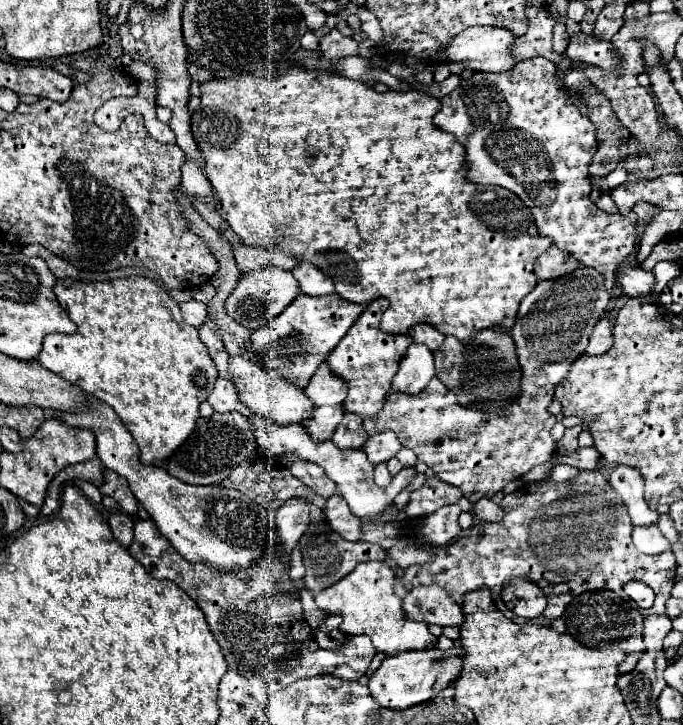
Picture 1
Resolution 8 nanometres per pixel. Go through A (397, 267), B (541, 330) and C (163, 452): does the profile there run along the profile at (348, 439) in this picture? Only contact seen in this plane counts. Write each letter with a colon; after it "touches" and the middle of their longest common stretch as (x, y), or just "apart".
A: apart
B: touches (364, 428)
C: apart

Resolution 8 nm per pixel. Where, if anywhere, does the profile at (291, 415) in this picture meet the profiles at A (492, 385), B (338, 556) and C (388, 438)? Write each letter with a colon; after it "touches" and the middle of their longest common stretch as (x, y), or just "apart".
A: apart
B: apart
C: apart

